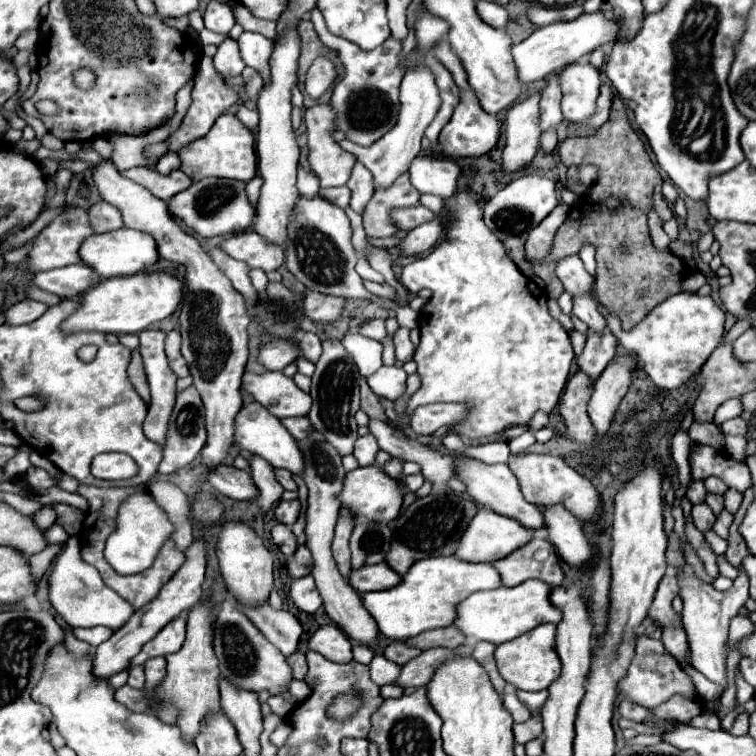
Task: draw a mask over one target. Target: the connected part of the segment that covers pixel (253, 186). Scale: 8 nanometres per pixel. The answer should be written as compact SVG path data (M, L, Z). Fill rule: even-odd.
M257 175L253 181L247 183L247 197L251 201L251 205L257 209L257 201L259 201L259 191L261 191L261 185L263 185L263 179Z

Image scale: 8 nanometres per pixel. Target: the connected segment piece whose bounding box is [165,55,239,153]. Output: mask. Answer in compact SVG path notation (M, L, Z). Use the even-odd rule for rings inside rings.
M203 55L201 61L199 61L199 69L197 69L197 75L195 75L195 89L193 89L191 97L193 97L193 103L191 103L187 115L183 117L181 125L175 131L171 131L171 135L165 139L165 143L169 145L169 151L173 151L173 153L179 153L179 149L189 145L191 141L205 137L205 133L209 133L209 129L213 127L215 119L219 115L223 115L225 111L229 111L239 101L239 95L233 89L229 89L225 85L225 81L219 79L219 75L213 69L211 57L207 57L207 55Z

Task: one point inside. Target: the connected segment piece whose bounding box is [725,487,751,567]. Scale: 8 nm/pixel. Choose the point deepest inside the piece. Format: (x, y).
(737, 551)

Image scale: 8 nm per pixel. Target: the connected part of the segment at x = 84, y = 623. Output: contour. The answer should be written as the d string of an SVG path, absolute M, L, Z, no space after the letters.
M73 535L67 539L65 549L57 555L55 569L49 577L49 601L57 609L57 613L71 627L109 627L117 631L127 623L127 619L135 613L129 601L119 597L113 589L109 589L99 577L97 569L87 565L79 555L79 539Z

